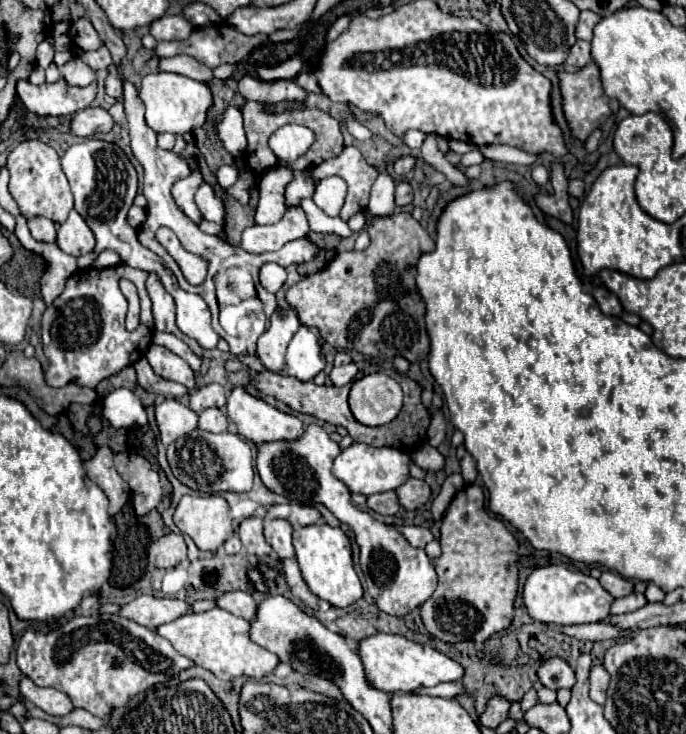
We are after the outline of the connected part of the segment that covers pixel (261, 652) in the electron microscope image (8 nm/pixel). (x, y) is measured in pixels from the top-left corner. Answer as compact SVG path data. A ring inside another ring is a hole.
M214 608L210 612L186 614L178 620L158 626L156 632L166 638L182 656L194 660L198 666L210 670L220 680L230 680L236 676L246 676L252 680L260 680L272 674L278 666L278 656L268 652L250 640L250 622L234 616L222 608Z

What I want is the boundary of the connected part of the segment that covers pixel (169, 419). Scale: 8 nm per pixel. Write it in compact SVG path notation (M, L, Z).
M164 400L156 404L156 422L160 428L162 442L168 446L176 438L190 434L198 426L198 414L176 400Z

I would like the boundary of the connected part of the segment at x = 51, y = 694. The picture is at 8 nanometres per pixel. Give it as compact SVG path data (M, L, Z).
M22 678L20 692L40 710L44 710L50 716L66 716L74 710L70 698L56 688L38 688L30 678Z

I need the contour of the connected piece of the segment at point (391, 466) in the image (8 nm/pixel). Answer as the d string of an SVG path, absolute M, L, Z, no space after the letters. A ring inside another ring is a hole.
M354 442L346 450L342 450L340 456L334 460L334 476L340 482L344 482L350 488L350 492L372 496L402 486L410 476L408 464L410 464L410 456L398 448L372 448L368 444Z

